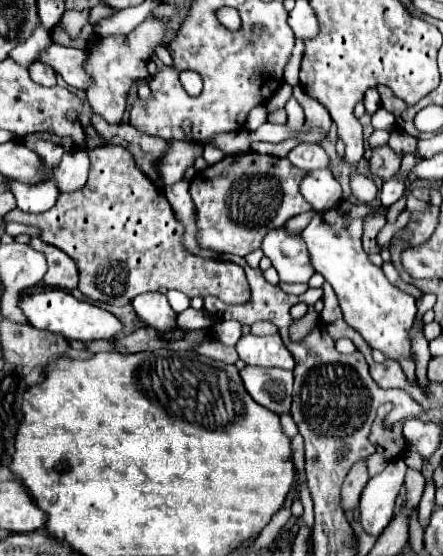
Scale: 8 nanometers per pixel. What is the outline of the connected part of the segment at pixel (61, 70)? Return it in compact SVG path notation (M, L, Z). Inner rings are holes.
M53 43L49 49L41 51L39 61L51 65L67 85L83 91L91 87L91 75L85 73L87 55L83 49L71 49Z

